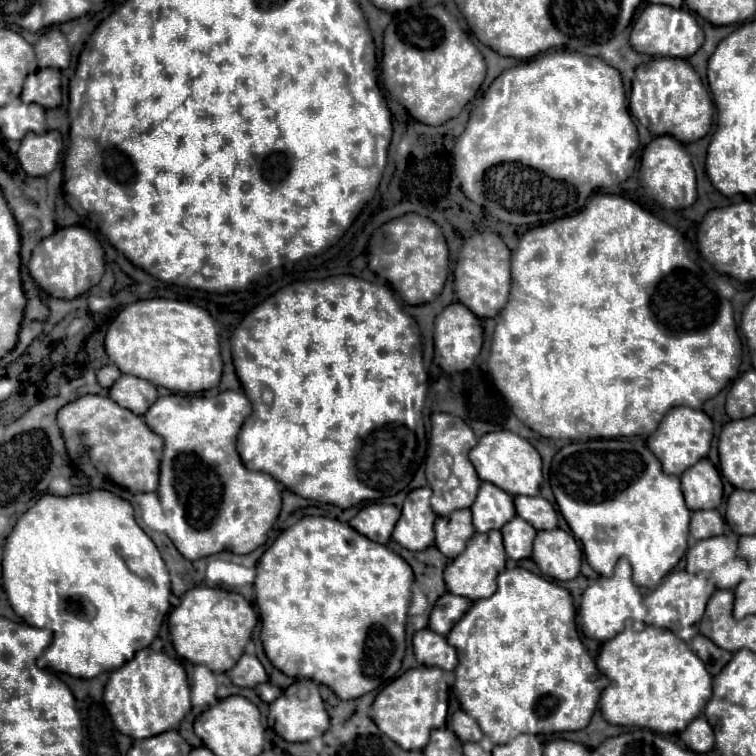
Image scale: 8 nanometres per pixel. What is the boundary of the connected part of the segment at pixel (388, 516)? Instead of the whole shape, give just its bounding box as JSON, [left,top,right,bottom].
[349,503,401,544]

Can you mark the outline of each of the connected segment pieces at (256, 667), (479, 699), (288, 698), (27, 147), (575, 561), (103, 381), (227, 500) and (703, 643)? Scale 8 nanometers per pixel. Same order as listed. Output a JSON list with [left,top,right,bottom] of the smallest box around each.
[[229,654,267,688],[447,568,609,744],[269,680,329,742],[17,130,61,176],[533,528,581,582],[97,364,121,388],[145,389,281,560],[689,634,733,676]]

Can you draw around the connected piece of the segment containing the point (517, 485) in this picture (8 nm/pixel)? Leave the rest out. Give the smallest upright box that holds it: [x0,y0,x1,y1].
[469,430,541,496]

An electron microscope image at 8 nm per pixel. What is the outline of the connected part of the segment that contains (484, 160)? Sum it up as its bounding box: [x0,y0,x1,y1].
[453,50,639,226]

